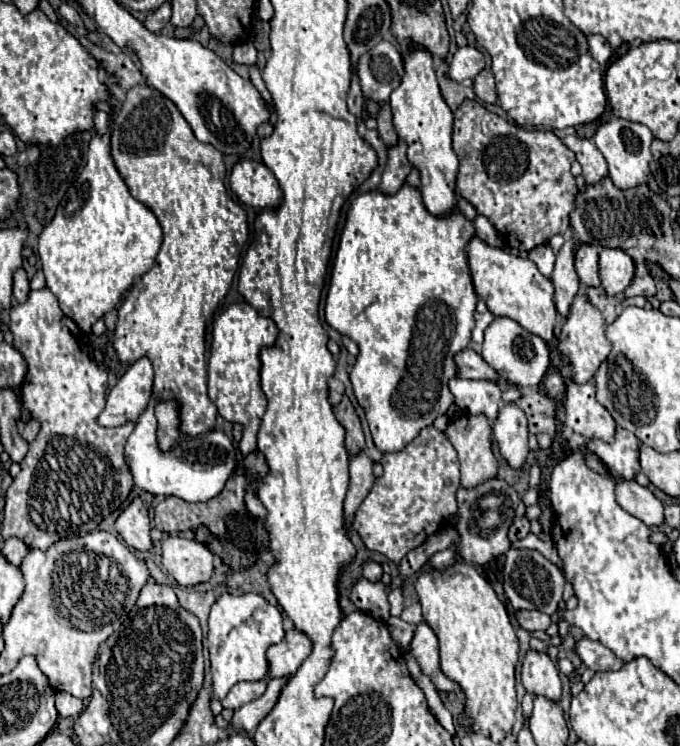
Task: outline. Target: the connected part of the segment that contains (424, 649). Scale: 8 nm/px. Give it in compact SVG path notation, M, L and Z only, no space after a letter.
M428 623L416 625L414 639L410 643L410 653L416 657L420 669L434 681L438 691L460 691L460 687L450 681L438 663L438 639Z

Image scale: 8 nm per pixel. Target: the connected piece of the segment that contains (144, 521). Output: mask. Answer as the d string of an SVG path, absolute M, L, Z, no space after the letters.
M136 497L116 519L116 531L122 535L122 539L138 549L138 551L148 551L152 547L150 539L150 517L148 509L144 507L142 499Z

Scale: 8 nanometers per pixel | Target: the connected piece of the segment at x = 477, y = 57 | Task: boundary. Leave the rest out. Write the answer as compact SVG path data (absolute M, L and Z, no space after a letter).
M460 47L450 63L450 77L458 83L462 83L464 79L474 79L484 69L484 65L486 59L476 47Z

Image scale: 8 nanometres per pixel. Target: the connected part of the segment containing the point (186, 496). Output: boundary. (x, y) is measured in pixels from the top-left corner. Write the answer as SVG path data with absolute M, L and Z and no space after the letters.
M152 393L146 411L138 417L136 427L124 447L124 459L130 467L134 487L144 489L152 495L176 495L184 501L208 501L216 497L236 465L236 451L230 439L222 431L210 431L194 439L184 439L180 443L180 449L170 449L170 453L162 453L156 443L156 403L156 396Z

